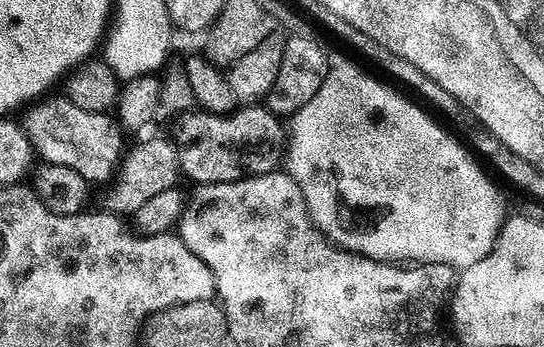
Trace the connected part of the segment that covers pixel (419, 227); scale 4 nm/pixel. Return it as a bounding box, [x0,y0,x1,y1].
[285,59,505,269]

